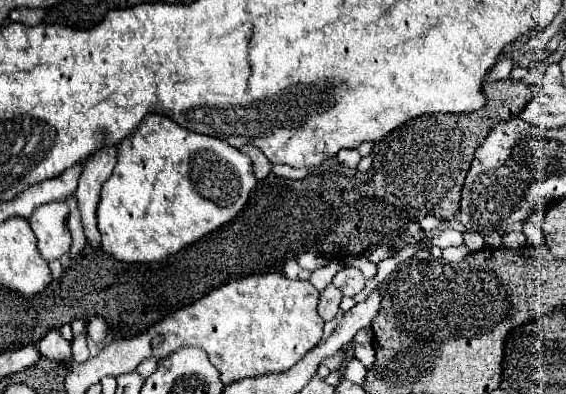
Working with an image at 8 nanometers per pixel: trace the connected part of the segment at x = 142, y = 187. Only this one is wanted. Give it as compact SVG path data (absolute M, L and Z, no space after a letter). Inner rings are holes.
M147 114L143 122L119 144L119 160L111 178L103 184L97 206L99 232L103 236L103 250L121 262L161 262L181 248L201 240L221 224L235 218L245 206L257 180L253 176L251 160L231 144L183 130L163 114Z

